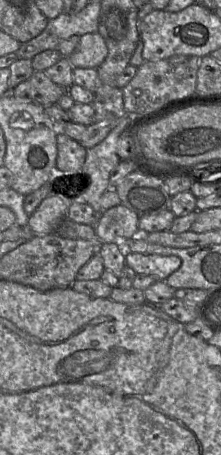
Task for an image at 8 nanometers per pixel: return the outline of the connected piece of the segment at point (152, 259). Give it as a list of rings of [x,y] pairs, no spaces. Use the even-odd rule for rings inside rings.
[[[126,252],[125,258],[126,266],[131,267],[137,274],[152,275],[157,280],[166,280],[181,266],[181,259],[177,256]]]

